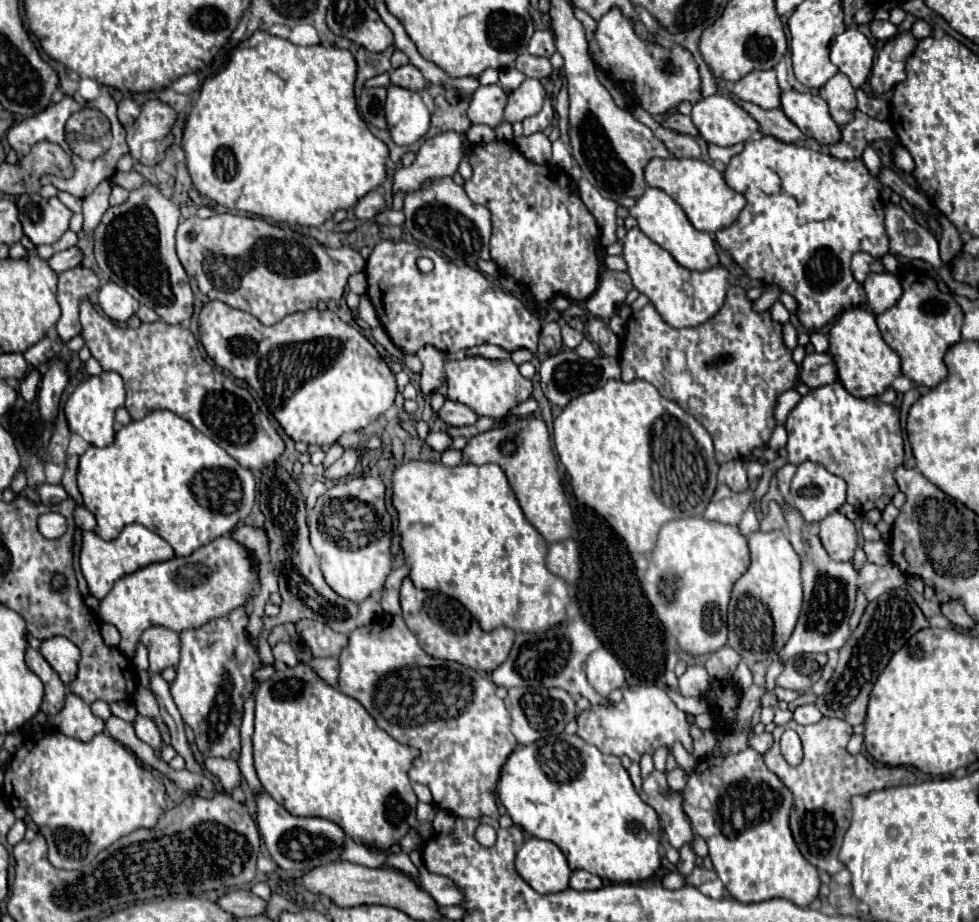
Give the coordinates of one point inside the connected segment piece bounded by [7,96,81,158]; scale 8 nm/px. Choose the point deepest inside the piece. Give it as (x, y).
(49, 125)

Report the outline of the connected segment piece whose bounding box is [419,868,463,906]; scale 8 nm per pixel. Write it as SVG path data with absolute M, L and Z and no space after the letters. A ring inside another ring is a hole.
M425 868L419 870L419 886L431 894L431 898L439 904L439 906L455 906L461 902L461 892L457 890L457 886L445 878L445 876L439 876L439 874L433 874L433 872L427 872Z

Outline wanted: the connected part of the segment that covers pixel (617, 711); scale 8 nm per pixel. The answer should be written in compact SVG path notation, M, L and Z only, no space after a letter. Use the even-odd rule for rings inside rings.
M631 686L623 690L623 700L609 706L591 706L577 716L577 736L597 746L603 754L629 756L633 762L649 752L653 754L659 746L673 746L677 740L691 750L693 738L689 736L689 722L669 694L657 686Z

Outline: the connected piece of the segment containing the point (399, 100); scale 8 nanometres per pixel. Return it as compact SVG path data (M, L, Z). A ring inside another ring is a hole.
M401 86L387 88L385 116L391 136L397 144L413 144L429 130L429 110L423 104L421 96L413 90Z

